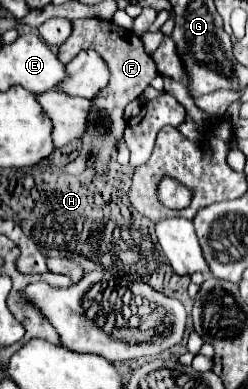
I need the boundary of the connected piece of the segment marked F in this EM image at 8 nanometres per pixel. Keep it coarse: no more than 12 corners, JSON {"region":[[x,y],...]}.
{"region":[[71,20],[59,60],[97,50],[109,86],[93,98],[95,174],[123,140],[123,108],[157,76],[141,38],[109,20]]}

